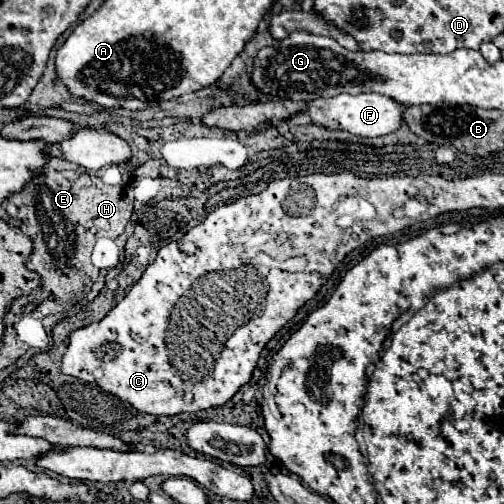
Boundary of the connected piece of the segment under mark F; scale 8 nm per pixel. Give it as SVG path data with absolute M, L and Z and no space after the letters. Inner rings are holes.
M360 93L360 95L336 95L336 97L328 97L328 99L314 99L308 103L308 107L304 111L300 111L302 115L310 117L312 125L324 127L324 129L344 129L352 135L358 137L380 137L380 135L388 135L392 131L396 131L402 125L402 111L404 105L394 103L394 99L386 97L386 95L378 95L378 93Z

